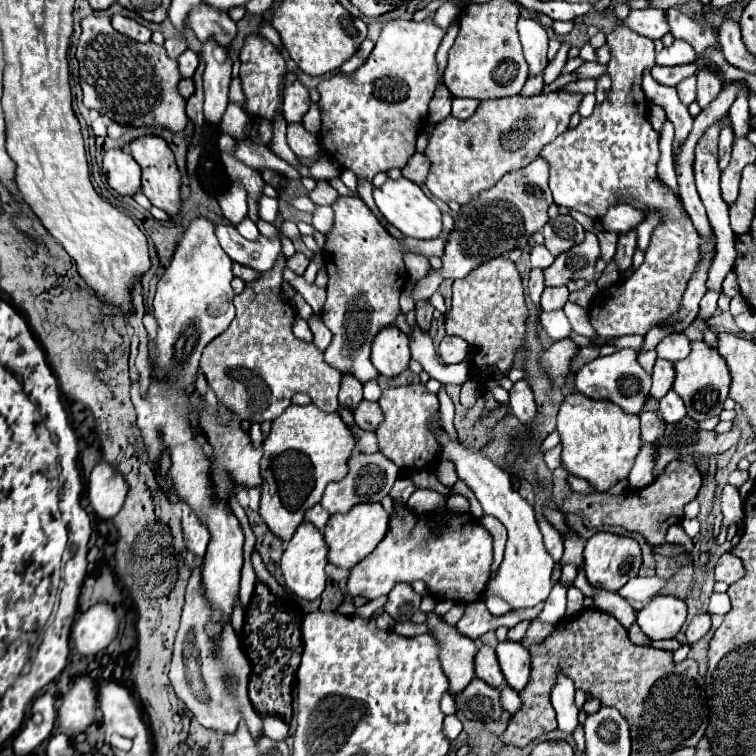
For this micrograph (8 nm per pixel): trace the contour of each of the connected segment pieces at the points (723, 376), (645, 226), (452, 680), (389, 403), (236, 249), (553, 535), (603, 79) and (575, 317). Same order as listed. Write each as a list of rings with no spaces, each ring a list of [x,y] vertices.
[[[691,341],[691,353],[685,359],[677,361],[673,367],[675,367],[673,391],[683,399],[687,407],[687,415],[695,421],[717,417],[723,411],[723,401],[727,399],[729,385],[731,385],[727,363],[717,353],[717,349],[707,347],[703,341]]]
[[[660,211],[651,213],[646,216],[645,220],[636,227],[637,233],[637,249],[645,251],[649,247],[651,241],[651,233],[654,231],[656,225],[661,222],[662,215]]]
[[[435,611],[427,613],[425,625],[429,627],[429,633],[437,639],[439,661],[445,675],[449,677],[449,691],[451,695],[455,695],[463,691],[463,687],[467,687],[469,681],[475,677],[477,647],[473,639],[459,633],[455,625],[445,623],[443,617]]]
[[[423,383],[387,387],[381,393],[379,407],[383,411],[383,421],[377,425],[375,435],[381,453],[391,459],[399,469],[423,469],[439,459],[439,441],[431,429],[431,419],[439,413],[439,397],[429,393]]]
[[[217,225],[215,235],[223,247],[223,251],[237,263],[253,267],[257,271],[267,271],[273,267],[277,255],[281,253],[279,239],[261,237],[259,241],[247,241],[239,235],[233,225]]]
[[[539,521],[539,527],[541,527],[541,533],[543,533],[543,543],[545,543],[545,549],[549,551],[549,555],[559,563],[561,555],[563,555],[563,541],[559,537],[559,531],[549,525],[547,521]]]
[[[605,73],[605,75],[601,75],[601,77],[597,79],[597,91],[595,91],[595,95],[597,95],[597,103],[601,103],[601,101],[607,97],[609,87],[611,87],[611,79],[609,79],[609,75]]]
[[[567,302],[563,308],[573,331],[581,336],[593,339],[596,337],[587,310],[576,303]]]

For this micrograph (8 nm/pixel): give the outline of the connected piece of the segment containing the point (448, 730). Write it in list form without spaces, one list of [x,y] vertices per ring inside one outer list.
[[[447,715],[443,721],[443,735],[447,737],[450,741],[455,741],[457,735],[462,732],[463,725],[457,715]]]

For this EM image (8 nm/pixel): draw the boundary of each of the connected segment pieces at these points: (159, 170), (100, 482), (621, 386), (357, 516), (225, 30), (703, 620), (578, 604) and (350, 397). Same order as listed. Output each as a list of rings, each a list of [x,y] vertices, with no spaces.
[[[141,135],[137,139],[133,139],[129,145],[129,155],[141,165],[141,171],[143,171],[143,177],[145,177],[145,183],[143,183],[143,193],[147,195],[147,199],[167,211],[169,215],[175,215],[179,209],[181,209],[181,197],[179,197],[179,171],[177,171],[177,165],[175,165],[175,157],[173,157],[173,151],[169,149],[167,141],[159,135]]]
[[[99,463],[89,477],[89,501],[101,519],[113,519],[127,497],[127,483],[109,463]]]
[[[653,327],[653,329],[645,335],[645,343],[643,343],[641,349],[621,349],[621,351],[615,351],[615,353],[611,353],[611,355],[597,357],[595,361],[583,365],[583,367],[575,373],[575,387],[577,387],[577,391],[583,393],[583,395],[587,395],[587,397],[593,397],[593,399],[613,401],[613,403],[617,403],[623,411],[639,413],[639,411],[643,409],[643,399],[649,395],[651,377],[643,371],[643,367],[639,365],[637,357],[639,357],[639,353],[643,353],[643,351],[655,349],[655,345],[657,345],[665,335],[669,335],[669,331],[659,329],[659,327]]]
[[[363,503],[359,507],[353,507],[349,513],[331,515],[327,527],[325,527],[325,543],[329,547],[327,559],[341,567],[341,569],[353,569],[361,559],[365,559],[385,537],[389,527],[389,515],[381,507],[381,503]]]
[[[203,1],[193,7],[193,11],[189,11],[189,19],[185,25],[195,31],[199,41],[215,37],[223,47],[227,47],[237,35],[237,25],[227,15],[227,11],[213,11],[213,7],[205,7]]]
[[[703,613],[703,615],[695,615],[693,617],[693,621],[689,623],[689,627],[687,627],[687,643],[689,645],[695,645],[699,639],[703,639],[707,633],[711,631],[711,619],[709,619],[709,615],[707,613]]]
[[[571,585],[569,593],[567,593],[567,613],[565,615],[567,617],[577,617],[581,613],[581,609],[583,609],[583,599],[585,599],[583,591],[577,589],[575,585]]]
[[[343,375],[341,391],[339,391],[339,405],[349,407],[353,411],[361,399],[363,399],[363,385],[357,383],[357,379],[353,379],[351,375]]]

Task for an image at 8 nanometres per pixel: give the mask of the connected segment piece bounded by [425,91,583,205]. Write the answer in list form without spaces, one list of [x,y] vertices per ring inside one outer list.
[[[557,91],[535,97],[517,95],[481,101],[475,115],[465,121],[449,115],[435,127],[425,149],[431,161],[431,171],[425,181],[427,189],[445,203],[471,203],[483,189],[493,187],[507,171],[523,169],[535,161],[539,151],[569,127],[569,117],[579,109],[581,99],[581,95]]]

